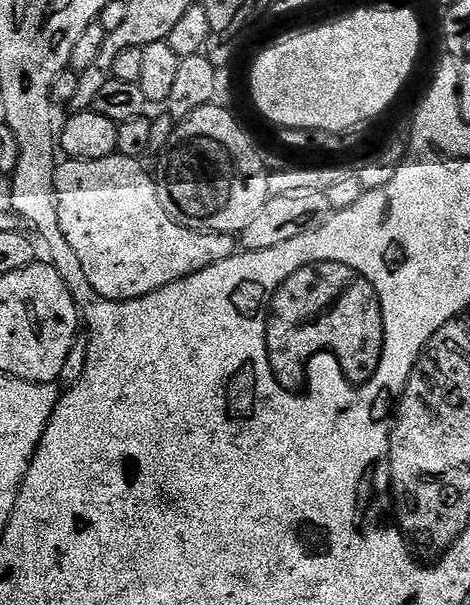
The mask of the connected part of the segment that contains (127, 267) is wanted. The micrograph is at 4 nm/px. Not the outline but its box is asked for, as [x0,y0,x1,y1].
[55,154,239,304]

